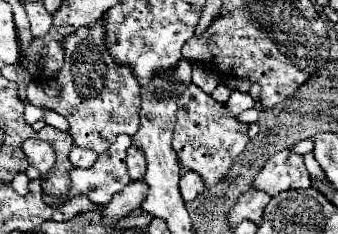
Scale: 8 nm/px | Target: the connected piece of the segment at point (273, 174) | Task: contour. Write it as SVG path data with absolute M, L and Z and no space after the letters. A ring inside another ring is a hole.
M288 149L274 153L252 181L254 189L264 191L270 197L288 189L308 189L310 185L312 181L304 167L302 155L296 155Z

